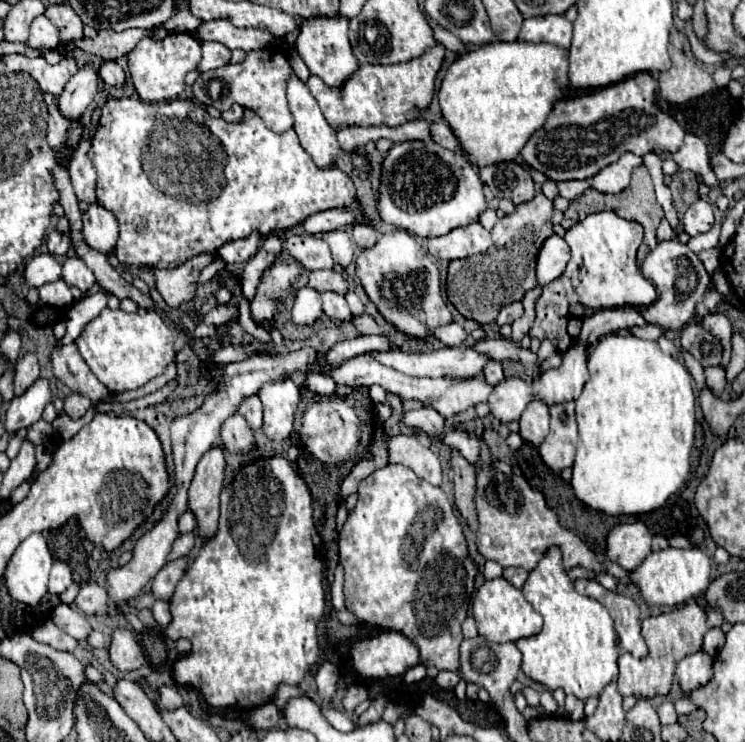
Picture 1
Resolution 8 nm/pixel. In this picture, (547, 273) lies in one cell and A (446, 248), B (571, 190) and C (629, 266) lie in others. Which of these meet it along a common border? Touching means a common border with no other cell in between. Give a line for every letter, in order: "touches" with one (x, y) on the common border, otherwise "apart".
A: apart
B: apart
C: touches (565, 265)

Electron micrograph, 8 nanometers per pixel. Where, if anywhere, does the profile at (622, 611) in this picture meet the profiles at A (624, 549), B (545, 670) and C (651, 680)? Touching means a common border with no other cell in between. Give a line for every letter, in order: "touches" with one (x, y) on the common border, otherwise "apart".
A: apart
B: touches (609, 616)
C: touches (644, 641)

